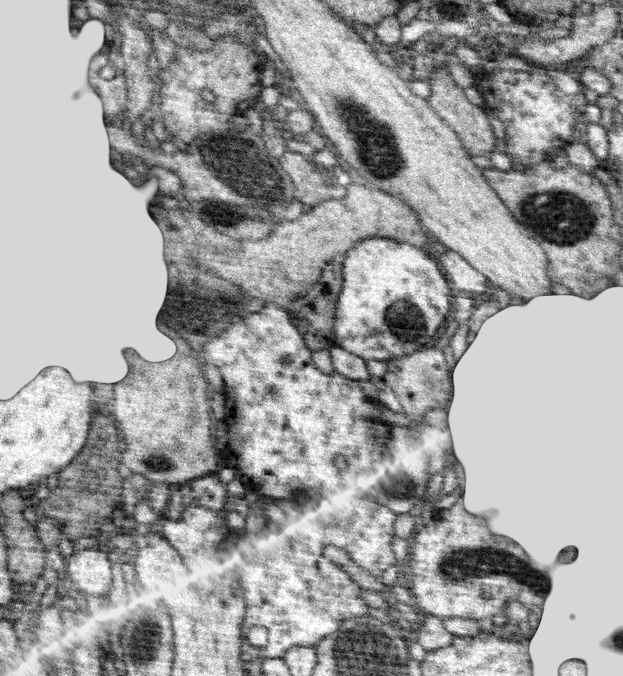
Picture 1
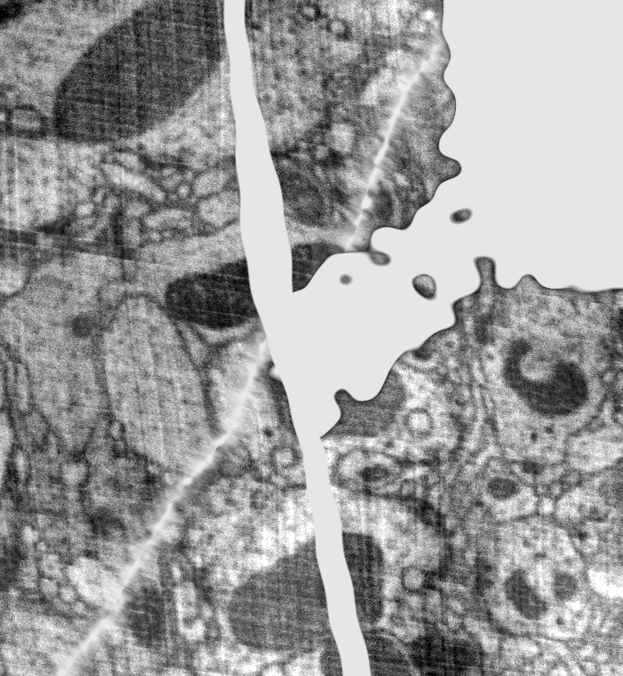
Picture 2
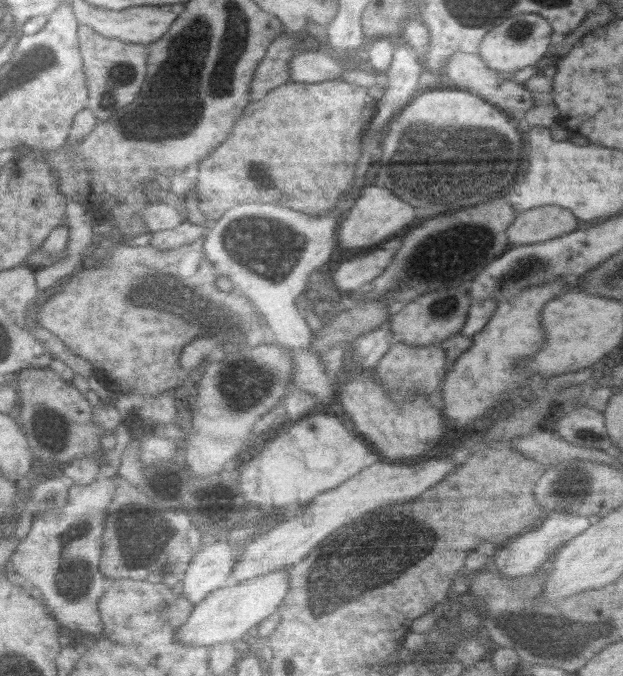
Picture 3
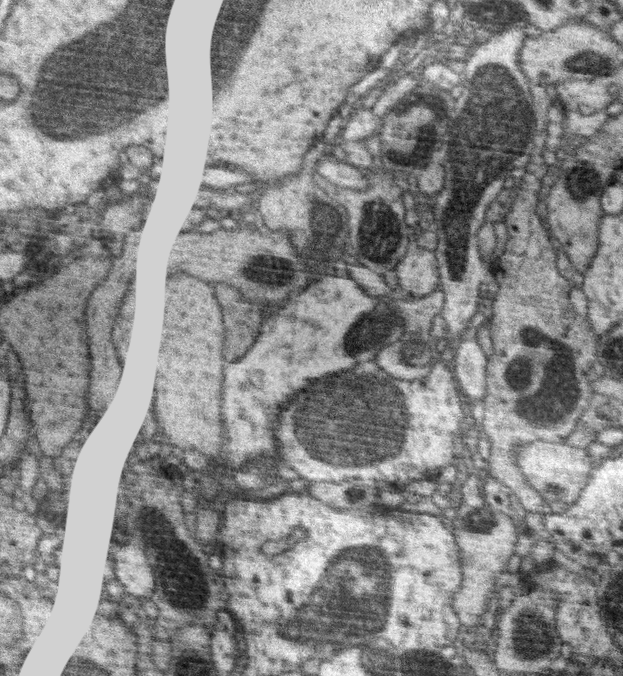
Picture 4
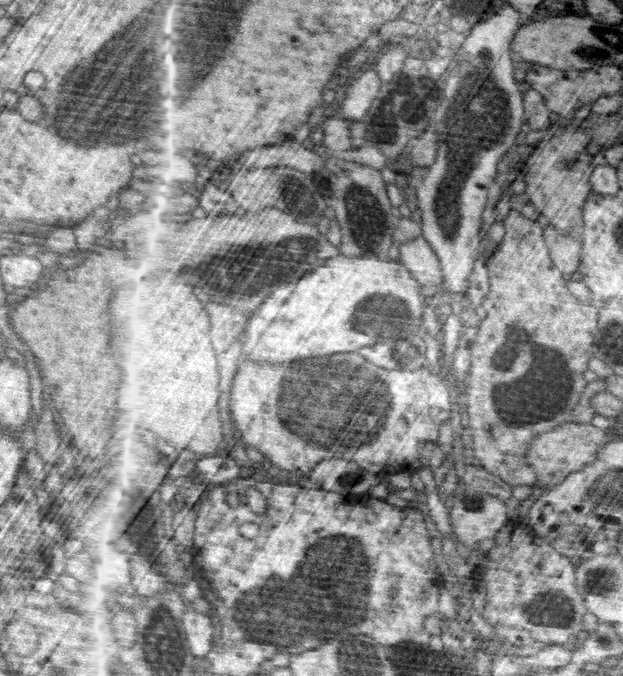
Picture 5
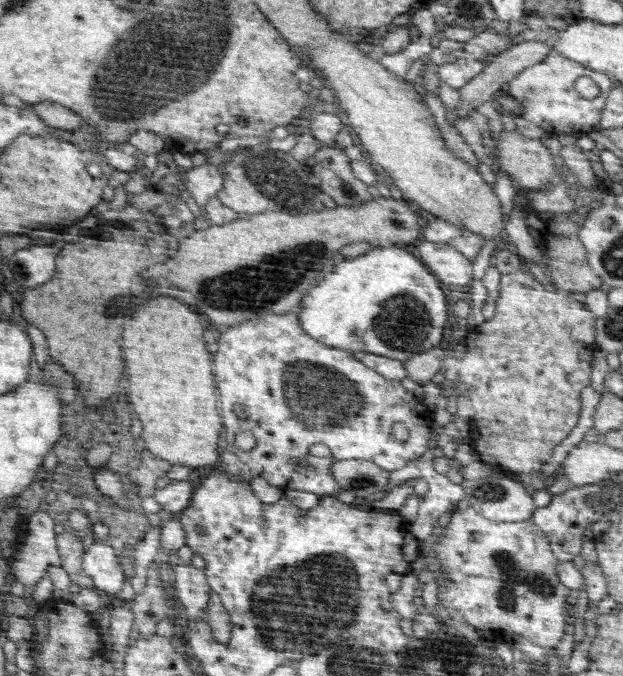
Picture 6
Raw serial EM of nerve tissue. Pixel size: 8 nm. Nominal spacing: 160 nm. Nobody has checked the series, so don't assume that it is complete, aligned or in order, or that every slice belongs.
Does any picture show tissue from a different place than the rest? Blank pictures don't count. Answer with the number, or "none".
3

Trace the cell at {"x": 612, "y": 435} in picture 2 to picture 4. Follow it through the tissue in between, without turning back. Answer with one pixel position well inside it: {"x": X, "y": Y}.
{"x": 558, "y": 471}

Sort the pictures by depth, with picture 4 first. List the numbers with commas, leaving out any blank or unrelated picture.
4, 5, 2, 6, 1

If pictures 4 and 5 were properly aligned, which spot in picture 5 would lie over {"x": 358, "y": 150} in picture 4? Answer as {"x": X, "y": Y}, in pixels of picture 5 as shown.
{"x": 341, "y": 139}

